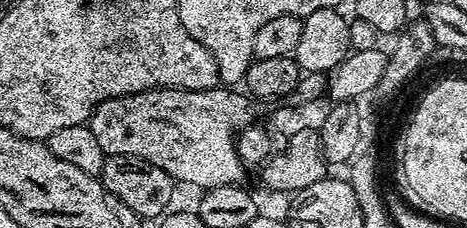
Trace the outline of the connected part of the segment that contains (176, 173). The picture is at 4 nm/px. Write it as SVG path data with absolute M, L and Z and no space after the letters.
M228 87L206 91L151 89L129 97L115 97L93 111L90 128L105 155L121 153L146 159L154 167L162 167L173 182L185 181L197 185L200 191L239 185L245 180L246 169L236 150L236 134L257 120L257 106L251 96L236 92L240 91Z

